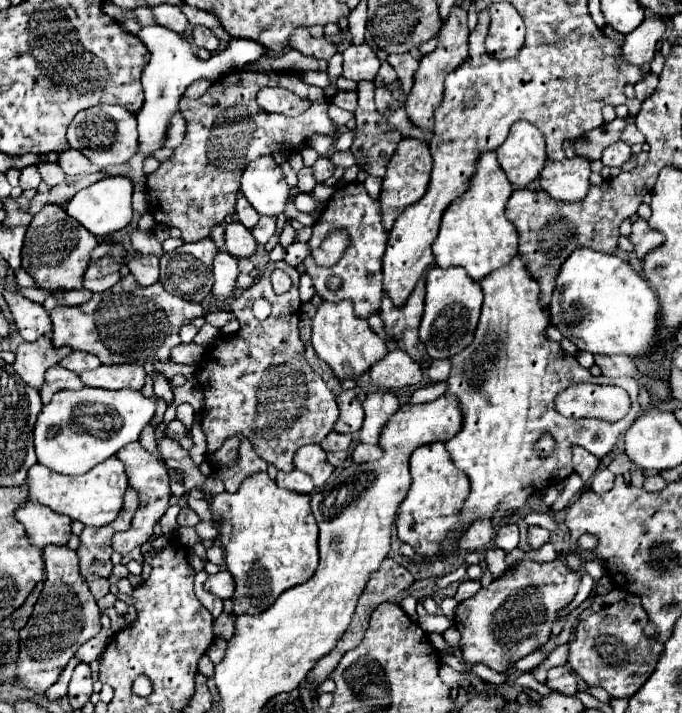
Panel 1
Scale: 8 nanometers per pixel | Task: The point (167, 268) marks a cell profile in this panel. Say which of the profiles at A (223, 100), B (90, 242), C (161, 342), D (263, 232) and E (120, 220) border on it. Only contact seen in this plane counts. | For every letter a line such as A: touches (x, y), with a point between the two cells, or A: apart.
A: touches (196, 240)
B: apart
C: touches (176, 294)
D: apart
E: apart

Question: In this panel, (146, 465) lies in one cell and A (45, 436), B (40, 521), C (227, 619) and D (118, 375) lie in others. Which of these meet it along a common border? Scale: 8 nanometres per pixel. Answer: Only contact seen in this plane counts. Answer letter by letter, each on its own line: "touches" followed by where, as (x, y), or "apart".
A: touches (125, 445)
B: apart
C: apart
D: apart

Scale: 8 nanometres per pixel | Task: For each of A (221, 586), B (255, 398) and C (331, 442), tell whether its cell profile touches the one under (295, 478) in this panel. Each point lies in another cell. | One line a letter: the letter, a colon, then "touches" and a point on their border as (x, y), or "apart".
A: apart
B: touches (286, 471)
C: apart

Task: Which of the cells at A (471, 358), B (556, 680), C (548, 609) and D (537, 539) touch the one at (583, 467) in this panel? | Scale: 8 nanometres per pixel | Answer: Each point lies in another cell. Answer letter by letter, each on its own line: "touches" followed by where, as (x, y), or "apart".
A: touches (585, 450)
B: apart
C: apart
D: apart

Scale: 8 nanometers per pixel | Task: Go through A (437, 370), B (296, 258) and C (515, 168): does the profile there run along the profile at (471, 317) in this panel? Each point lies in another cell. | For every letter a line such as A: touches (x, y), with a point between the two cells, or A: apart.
A: touches (442, 358)
B: apart
C: apart

